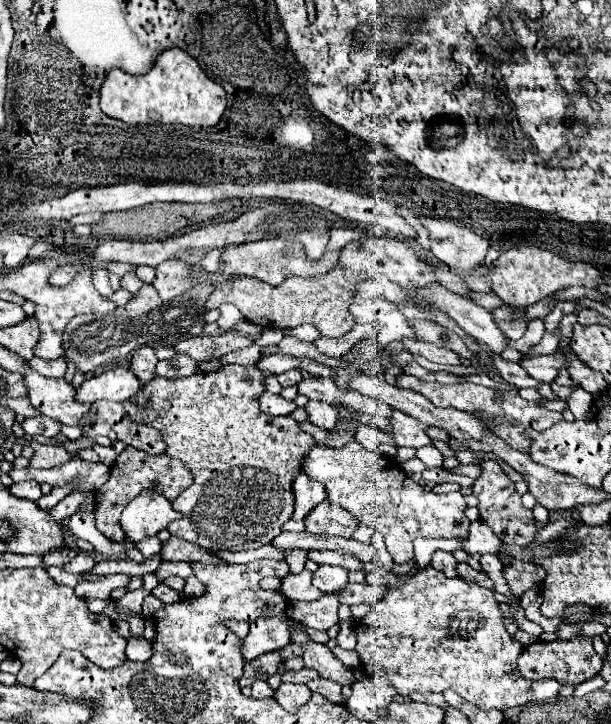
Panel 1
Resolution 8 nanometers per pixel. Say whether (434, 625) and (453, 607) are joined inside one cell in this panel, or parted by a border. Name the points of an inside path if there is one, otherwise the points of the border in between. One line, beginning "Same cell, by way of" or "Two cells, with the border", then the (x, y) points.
Same cell, by way of (442, 615)

